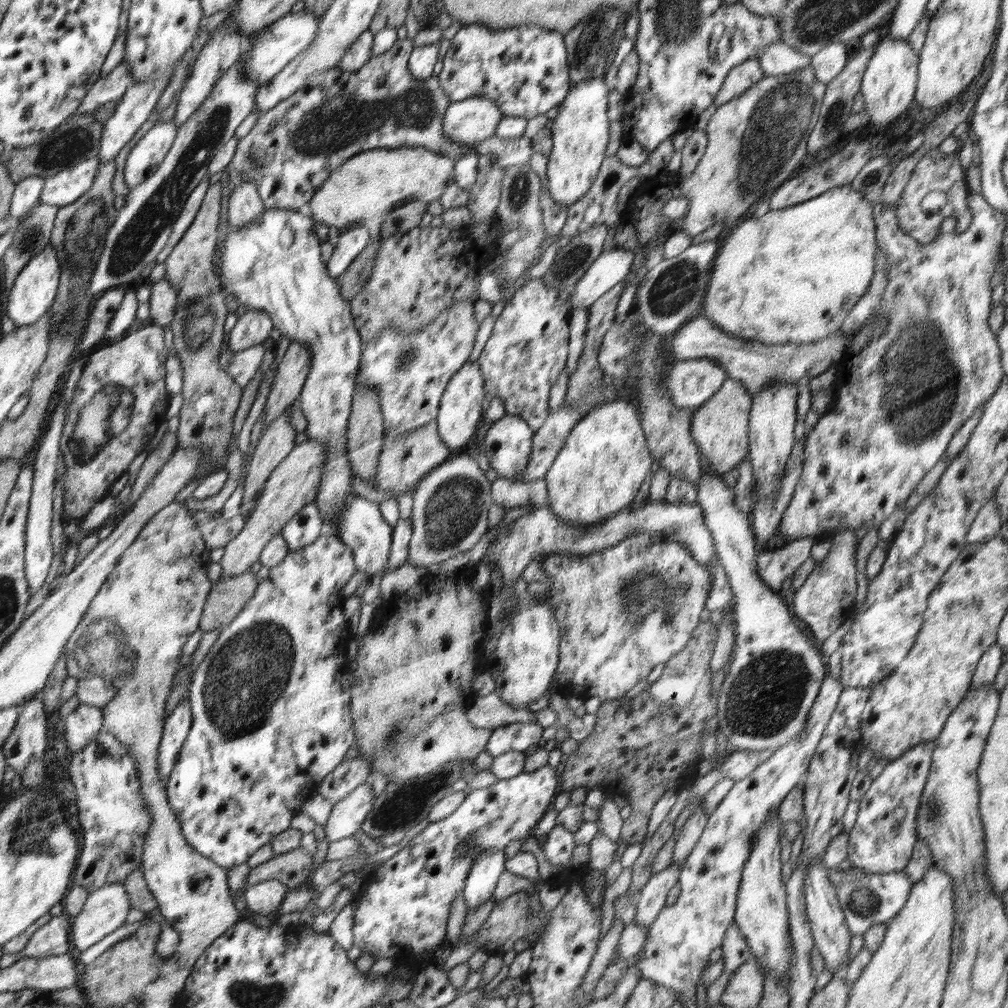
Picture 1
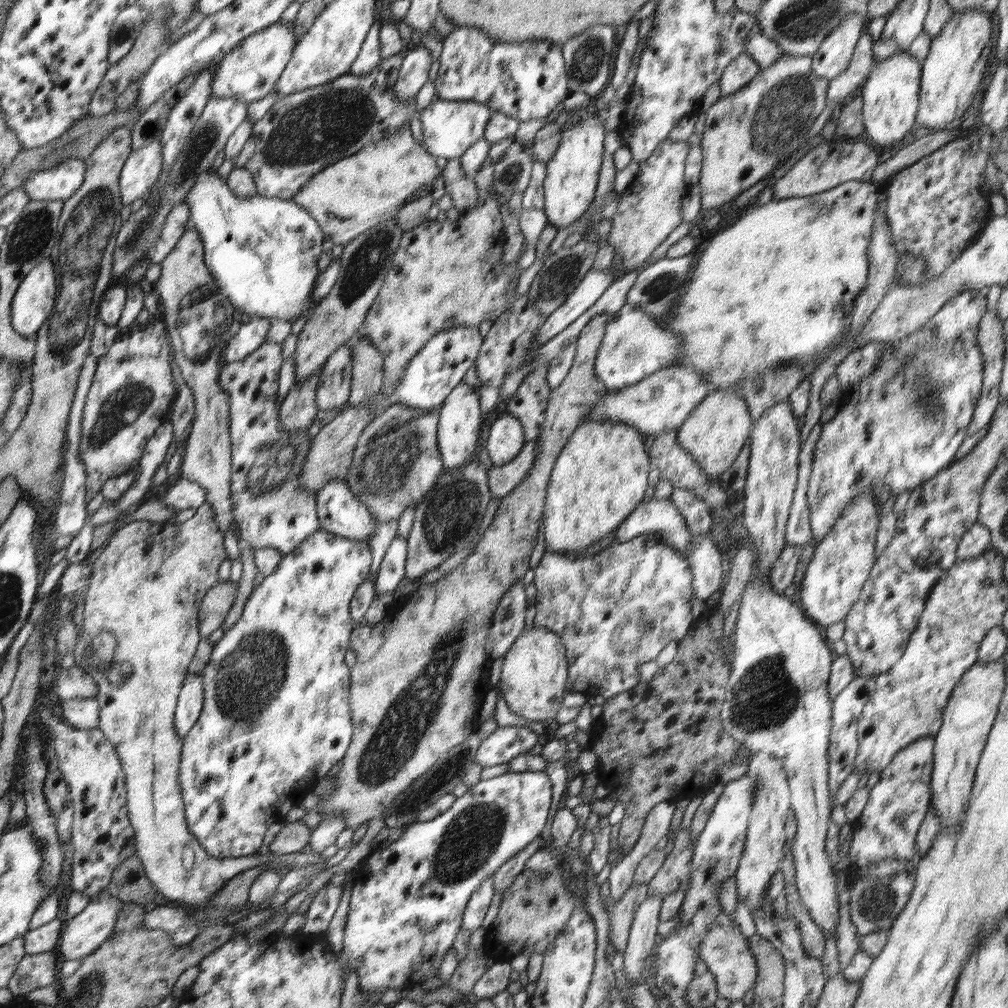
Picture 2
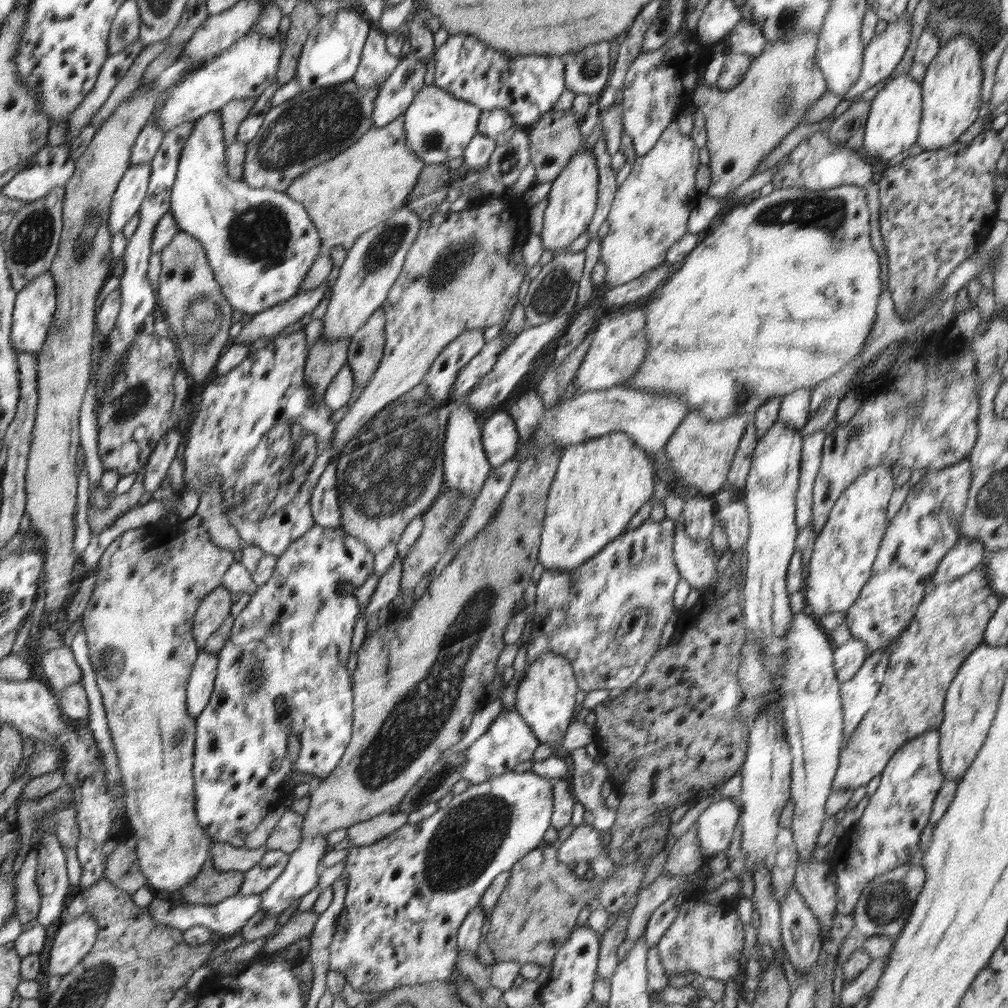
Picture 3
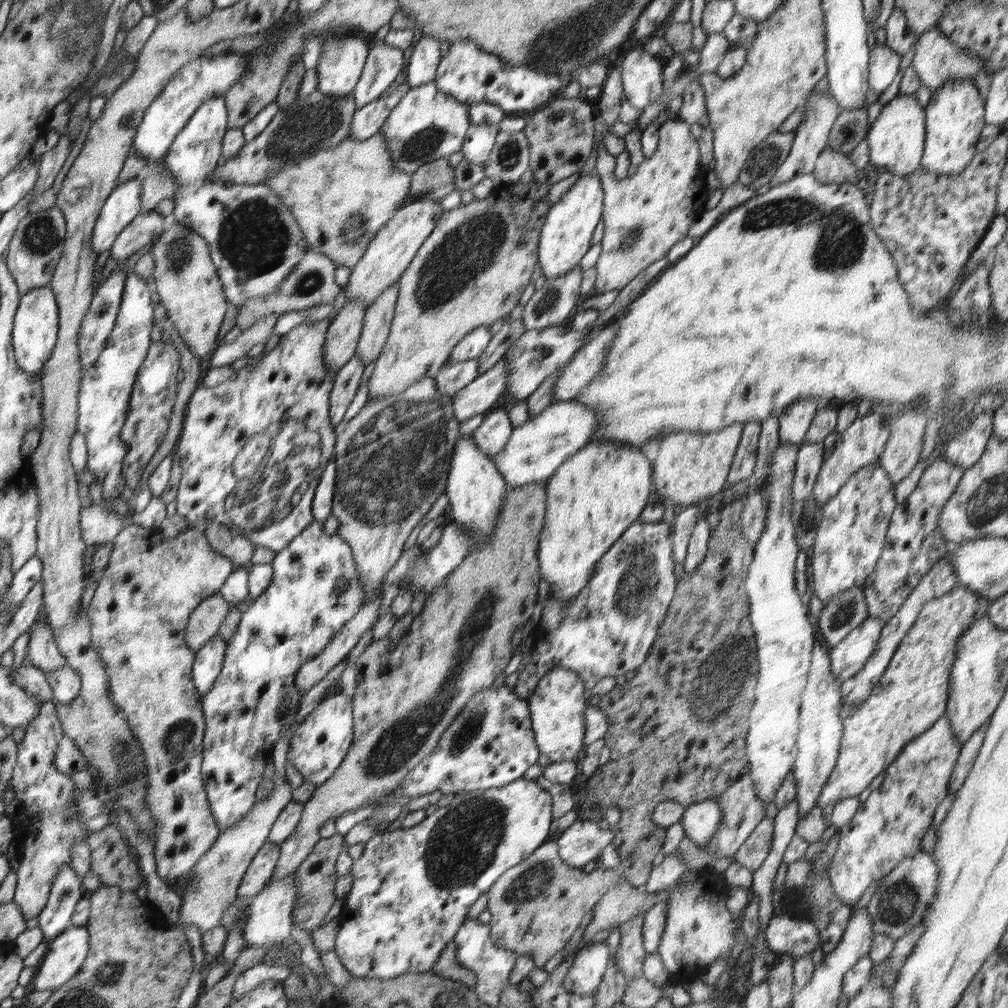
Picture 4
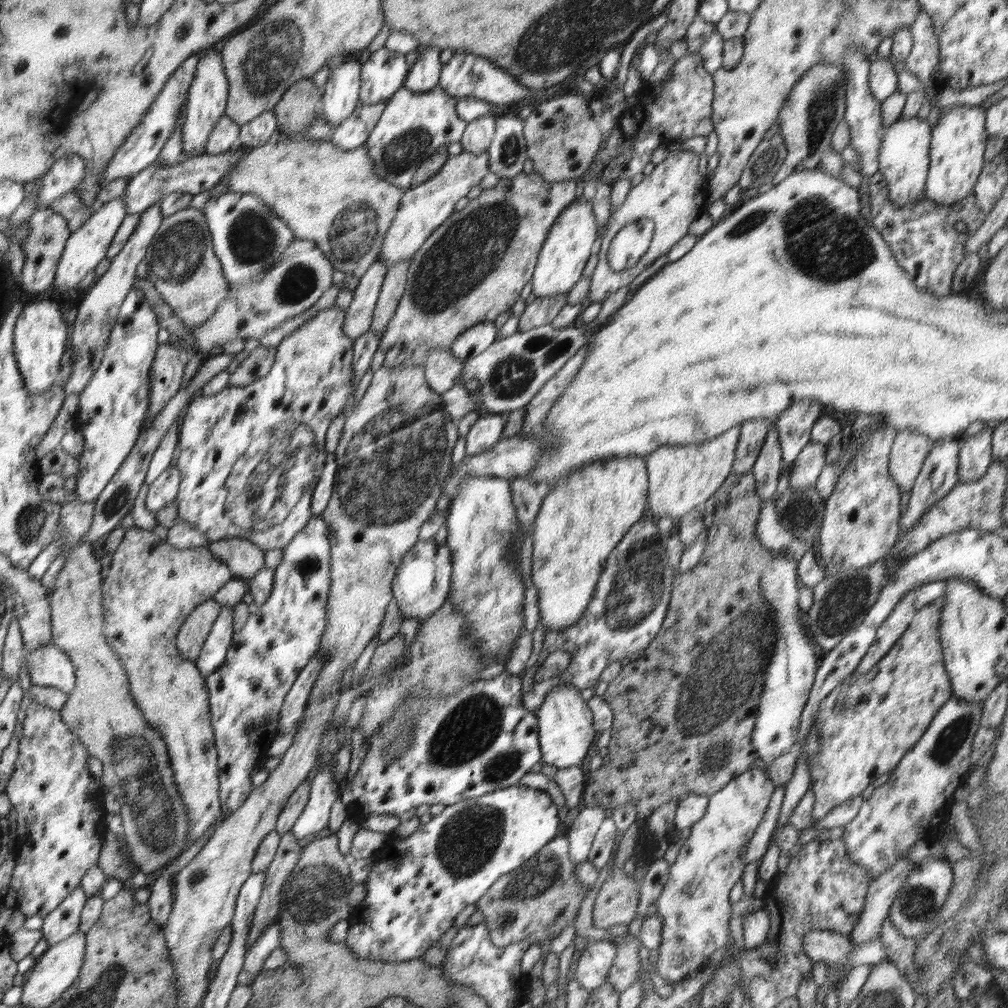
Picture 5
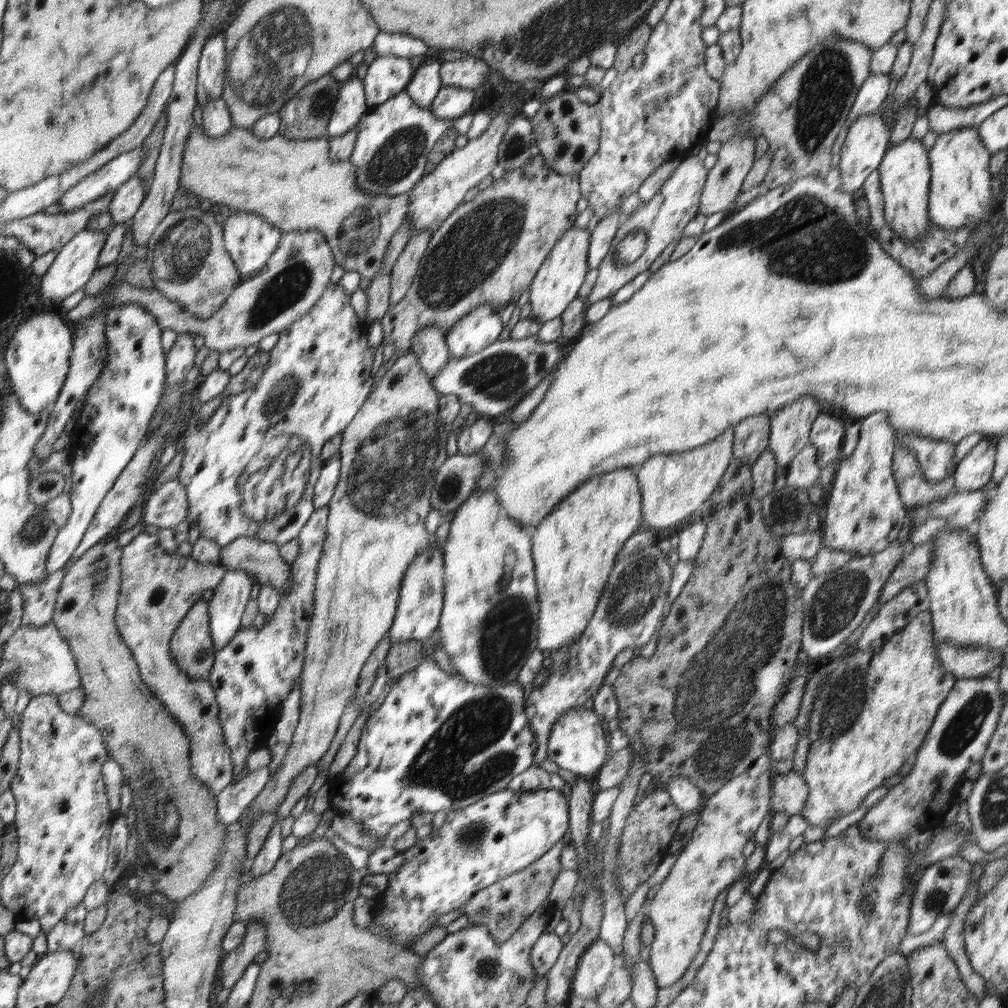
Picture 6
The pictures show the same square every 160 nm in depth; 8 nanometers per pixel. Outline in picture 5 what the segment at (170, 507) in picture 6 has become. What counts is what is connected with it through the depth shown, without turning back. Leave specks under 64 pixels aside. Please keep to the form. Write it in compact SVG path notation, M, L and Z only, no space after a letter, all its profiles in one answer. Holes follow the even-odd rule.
M170 465L149 486L145 506L155 514L176 500L181 478L179 470Z

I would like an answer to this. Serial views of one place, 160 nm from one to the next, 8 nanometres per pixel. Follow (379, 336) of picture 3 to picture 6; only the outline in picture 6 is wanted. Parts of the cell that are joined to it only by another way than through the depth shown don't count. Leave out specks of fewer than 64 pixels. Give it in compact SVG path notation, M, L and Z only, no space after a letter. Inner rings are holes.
M434 229L420 231L412 235L407 246L402 250L402 254L396 260L391 269L390 307L396 305L404 296L406 296L412 282L420 268L420 262L426 254L426 248L432 240Z

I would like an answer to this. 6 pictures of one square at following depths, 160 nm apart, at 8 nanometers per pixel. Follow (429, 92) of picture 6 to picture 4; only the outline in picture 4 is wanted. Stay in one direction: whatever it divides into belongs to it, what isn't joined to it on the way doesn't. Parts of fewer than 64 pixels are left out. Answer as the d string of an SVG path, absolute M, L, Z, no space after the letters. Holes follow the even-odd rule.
M422 36L411 49L410 64L406 63L407 81L412 87L435 80L437 66L441 61L440 44L432 36Z

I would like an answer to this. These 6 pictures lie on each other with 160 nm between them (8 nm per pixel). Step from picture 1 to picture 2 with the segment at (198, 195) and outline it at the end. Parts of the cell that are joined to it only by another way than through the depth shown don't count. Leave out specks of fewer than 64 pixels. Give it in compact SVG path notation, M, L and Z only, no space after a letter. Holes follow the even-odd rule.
M186 203L173 208L167 220L164 221L162 233L160 233L160 237L156 240L156 245L152 250L150 257L152 264L162 263L164 258L176 247L178 240L185 234L189 226L188 217L190 217L190 209Z

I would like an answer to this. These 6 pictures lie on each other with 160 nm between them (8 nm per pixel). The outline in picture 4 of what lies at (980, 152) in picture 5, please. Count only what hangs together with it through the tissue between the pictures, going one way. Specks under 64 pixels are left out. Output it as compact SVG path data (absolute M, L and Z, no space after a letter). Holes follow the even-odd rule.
M973 79L945 80L942 87L932 91L932 98L924 108L926 136L924 141L921 165L925 171L936 174L947 174L955 177L967 167L968 161L978 153L976 146L980 131L985 127L985 99L981 92L976 89Z

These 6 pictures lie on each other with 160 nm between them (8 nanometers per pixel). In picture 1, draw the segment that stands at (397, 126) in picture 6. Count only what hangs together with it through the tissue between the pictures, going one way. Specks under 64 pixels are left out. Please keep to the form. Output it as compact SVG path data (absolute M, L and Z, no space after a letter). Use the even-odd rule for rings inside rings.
M472 97L464 100L459 100L458 102L451 102L444 113L443 120L443 130L442 134L451 141L455 142L455 146L459 147L469 146L471 147L473 144L477 142L486 141L487 138L490 138L495 134L498 123L503 119L504 114L499 109L499 106L488 97Z

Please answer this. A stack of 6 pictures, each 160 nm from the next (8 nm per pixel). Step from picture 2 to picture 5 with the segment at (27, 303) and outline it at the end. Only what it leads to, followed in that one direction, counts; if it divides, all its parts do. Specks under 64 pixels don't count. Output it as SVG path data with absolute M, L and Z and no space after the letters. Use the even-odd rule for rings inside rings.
M38 300L32 304L25 304L23 312L15 324L14 354L18 361L19 372L28 390L32 393L42 394L48 387L54 386L58 372L62 368L66 342L66 322L58 304L52 300Z

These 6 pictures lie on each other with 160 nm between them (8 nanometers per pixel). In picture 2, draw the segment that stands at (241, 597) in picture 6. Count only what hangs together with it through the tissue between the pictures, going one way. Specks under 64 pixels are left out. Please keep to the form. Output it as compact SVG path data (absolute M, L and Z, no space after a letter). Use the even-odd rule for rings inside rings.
M201 672L187 675L186 682L179 692L178 707L175 710L176 733L180 734L180 739L186 738L190 729L198 723L205 699Z

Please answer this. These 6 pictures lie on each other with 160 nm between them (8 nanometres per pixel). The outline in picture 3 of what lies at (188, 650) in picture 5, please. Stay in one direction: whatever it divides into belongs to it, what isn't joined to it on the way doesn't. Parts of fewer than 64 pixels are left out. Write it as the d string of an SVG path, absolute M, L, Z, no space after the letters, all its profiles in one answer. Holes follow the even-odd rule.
M226 587L215 588L200 604L200 616L196 617L196 640L204 648L207 640L226 622L232 608L232 592Z

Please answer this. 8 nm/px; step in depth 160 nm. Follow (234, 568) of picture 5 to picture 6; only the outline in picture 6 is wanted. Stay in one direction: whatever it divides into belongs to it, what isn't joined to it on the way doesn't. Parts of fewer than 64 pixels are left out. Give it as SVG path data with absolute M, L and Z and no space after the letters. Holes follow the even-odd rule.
M240 537L220 549L220 564L228 571L245 570L260 585L270 585L287 595L291 568L279 557L275 542L264 542L254 537Z

